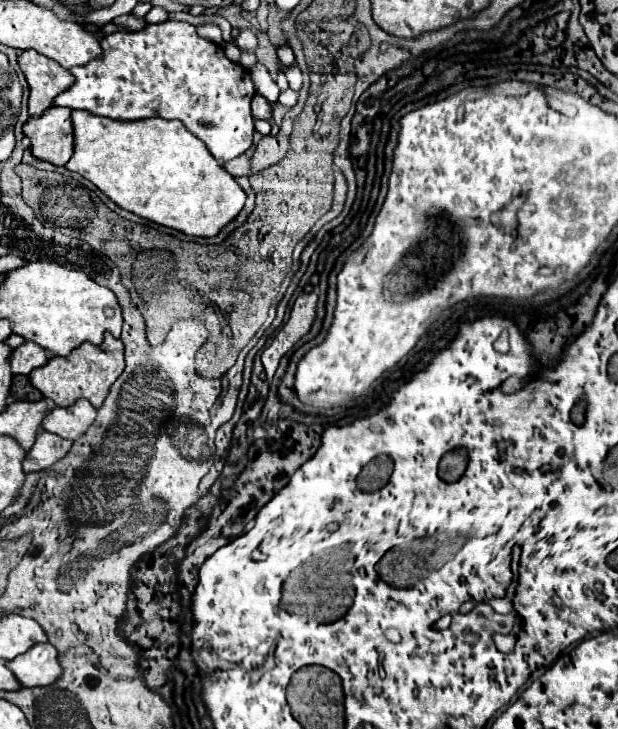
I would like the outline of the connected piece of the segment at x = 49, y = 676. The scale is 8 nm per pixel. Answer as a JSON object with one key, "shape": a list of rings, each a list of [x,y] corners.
{"shape":[[[35,644],[23,656],[7,662],[7,668],[17,676],[17,680],[27,686],[49,686],[63,674],[59,664],[59,652],[53,644]]]}

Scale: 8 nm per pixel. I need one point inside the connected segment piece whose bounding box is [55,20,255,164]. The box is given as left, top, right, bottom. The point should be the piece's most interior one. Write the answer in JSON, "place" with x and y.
{"place":[167,70]}

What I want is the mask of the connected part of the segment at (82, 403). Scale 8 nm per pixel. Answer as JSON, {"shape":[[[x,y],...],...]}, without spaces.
{"shape":[[[77,400],[69,408],[55,408],[43,420],[43,430],[57,434],[61,438],[77,440],[95,422],[97,410],[89,400]]]}

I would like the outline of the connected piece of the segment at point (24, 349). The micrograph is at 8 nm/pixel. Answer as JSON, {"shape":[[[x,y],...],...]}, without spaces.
{"shape":[[[25,342],[23,346],[15,348],[13,350],[13,356],[11,356],[11,370],[13,374],[31,374],[31,370],[47,364],[49,356],[47,356],[47,350],[45,348],[39,348],[37,344],[31,344],[31,342]]]}

